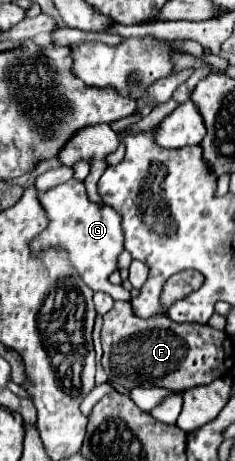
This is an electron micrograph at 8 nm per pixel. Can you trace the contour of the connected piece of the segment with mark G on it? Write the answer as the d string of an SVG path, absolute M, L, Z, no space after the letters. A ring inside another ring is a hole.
M69 180L47 192L41 192L39 202L47 214L49 224L29 242L31 256L39 258L47 250L65 252L71 266L91 290L107 292L109 296L113 296L113 300L131 300L127 290L113 286L107 280L109 274L117 270L117 256L123 252L121 214L115 208L109 208L109 204L91 202L85 192L85 184L79 180Z

